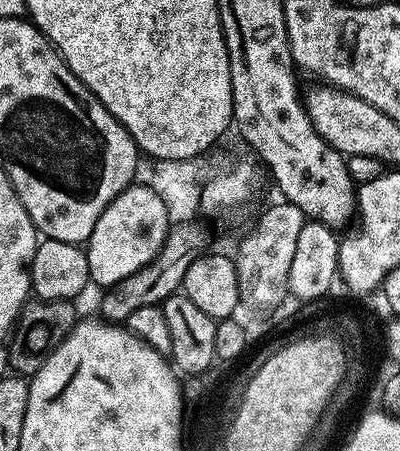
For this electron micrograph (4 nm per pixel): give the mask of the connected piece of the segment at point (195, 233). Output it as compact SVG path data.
M199 219L172 224L168 228L167 238L164 239L163 245L160 246L159 252L155 254L151 262L133 275L121 279L116 285L108 285L102 290L103 298L99 301L100 311L98 312L106 321L123 323L129 315L133 315L133 311L137 311L140 307L162 306L164 299L180 292L185 271L189 271L189 263L193 263L193 259L202 257L208 249L207 229L199 222Z

